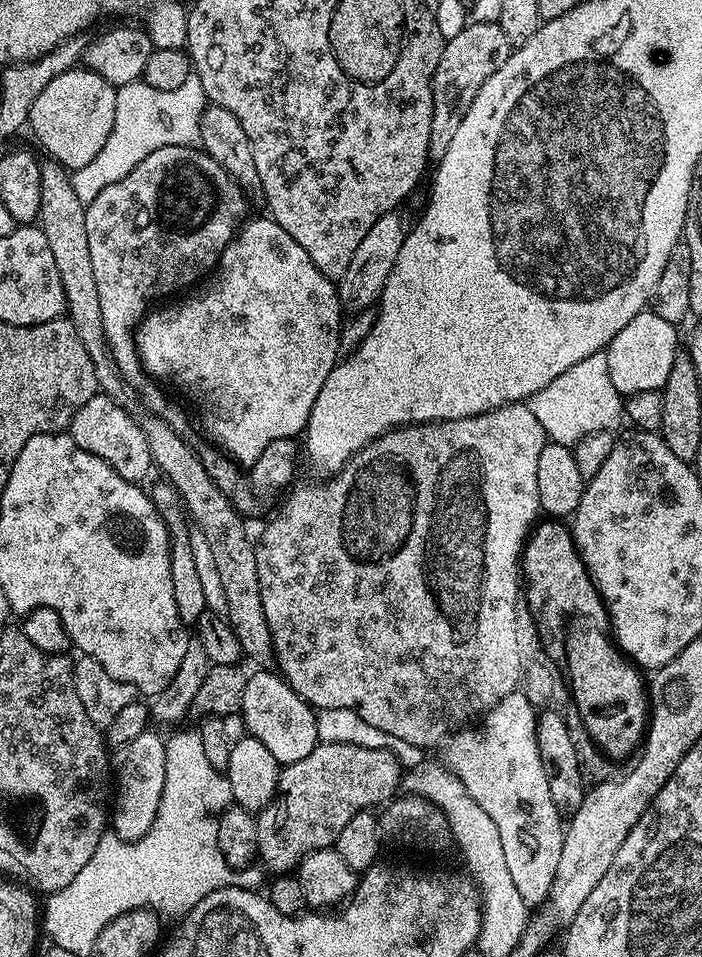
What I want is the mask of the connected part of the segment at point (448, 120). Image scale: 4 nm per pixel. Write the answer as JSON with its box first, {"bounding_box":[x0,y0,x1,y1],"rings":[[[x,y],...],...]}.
{"bounding_box":[429,21,514,162],"rings":[[[490,21],[468,22],[454,38],[445,40],[442,58],[438,58],[438,70],[434,70],[432,79],[432,121],[430,122],[429,157],[438,162],[442,154],[446,154],[450,146],[450,138],[462,126],[462,118],[466,118],[466,110],[470,110],[470,102],[482,90],[482,82],[508,60],[514,50],[513,44],[507,40],[497,23]]]}

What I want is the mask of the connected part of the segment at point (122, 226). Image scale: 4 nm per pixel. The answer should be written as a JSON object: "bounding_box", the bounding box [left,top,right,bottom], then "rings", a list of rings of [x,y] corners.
{"bounding_box":[84,146,250,433],"rings":[[[162,146],[162,150],[154,150],[154,154],[146,154],[146,158],[142,158],[142,162],[138,162],[138,166],[134,166],[134,170],[130,170],[130,174],[126,174],[126,178],[118,178],[118,182],[110,182],[110,186],[106,186],[106,190],[102,190],[102,194],[98,194],[98,198],[94,198],[89,204],[85,207],[84,213],[86,214],[86,238],[88,241],[90,241],[90,263],[92,263],[92,267],[94,269],[94,283],[98,285],[98,306],[102,306],[102,330],[104,331],[104,340],[108,344],[108,353],[112,355],[112,361],[116,364],[116,369],[120,371],[121,376],[123,376],[125,382],[132,387],[133,393],[137,397],[140,396],[142,399],[144,399],[144,404],[149,413],[154,416],[160,416],[164,419],[171,428],[179,433],[183,433],[185,431],[184,427],[187,426],[188,420],[186,417],[183,416],[182,413],[180,413],[180,408],[176,404],[171,404],[170,401],[167,400],[166,397],[164,397],[164,392],[159,383],[155,379],[152,379],[149,377],[148,373],[144,370],[144,363],[140,361],[140,355],[138,354],[138,350],[136,349],[136,329],[140,323],[141,320],[144,319],[146,313],[153,307],[152,300],[156,300],[159,298],[159,296],[168,296],[171,294],[171,292],[180,292],[183,293],[185,290],[183,288],[188,288],[191,286],[192,283],[195,282],[195,280],[203,281],[205,277],[209,275],[219,265],[220,263],[220,256],[224,252],[225,246],[232,241],[234,233],[237,231],[238,223],[236,224],[236,219],[239,218],[239,216],[247,217],[249,215],[248,212],[248,204],[250,205],[249,197],[246,195],[246,193],[243,192],[242,189],[238,186],[238,182],[233,178],[233,176],[227,172],[226,170],[222,170],[222,166],[218,166],[218,162],[214,162],[214,158],[210,158],[207,154],[207,152],[203,150],[197,150],[195,147],[192,146]]]}

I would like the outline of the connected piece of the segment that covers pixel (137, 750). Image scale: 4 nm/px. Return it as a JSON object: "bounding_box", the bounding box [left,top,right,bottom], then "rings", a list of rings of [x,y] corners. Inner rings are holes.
{"bounding_box":[110,730,166,840],"rings":[[[149,730],[138,734],[134,742],[114,752],[114,804],[116,809],[110,812],[110,828],[115,835],[125,840],[142,838],[149,830],[156,817],[158,802],[162,798],[162,786],[166,778],[165,737],[155,736]]]}

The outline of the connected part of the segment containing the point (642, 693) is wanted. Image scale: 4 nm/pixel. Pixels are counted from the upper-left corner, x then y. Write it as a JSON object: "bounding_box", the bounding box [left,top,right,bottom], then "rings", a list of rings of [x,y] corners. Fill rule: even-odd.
{"bounding_box":[564,627,650,762],"rings":[[[585,627],[583,631],[573,631],[566,640],[568,649],[564,660],[566,661],[566,679],[570,685],[570,700],[580,723],[588,731],[592,741],[607,756],[612,757],[613,761],[620,762],[623,756],[630,755],[631,757],[641,747],[646,735],[646,725],[650,715],[650,696],[646,691],[646,680],[645,677],[643,680],[639,676],[641,673],[633,667],[619,647],[609,637],[609,641],[604,637],[603,631],[590,627]]]}

